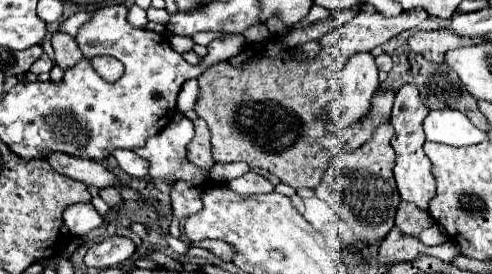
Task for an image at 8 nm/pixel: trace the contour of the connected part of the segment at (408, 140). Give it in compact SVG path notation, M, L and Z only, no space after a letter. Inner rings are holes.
M404 85L396 95L392 117L390 117L390 121L396 129L394 141L392 141L392 147L396 151L394 177L396 177L402 201L410 201L424 211L428 211L428 205L436 195L436 177L432 175L432 161L422 151L422 145L426 141L422 121L424 121L426 115L428 115L428 107L422 103L422 99L418 95L418 89L414 85Z

